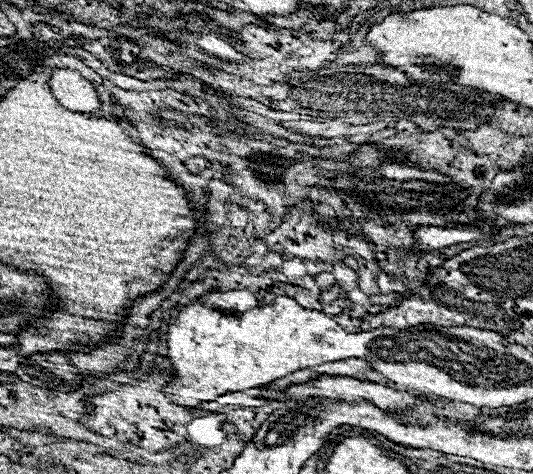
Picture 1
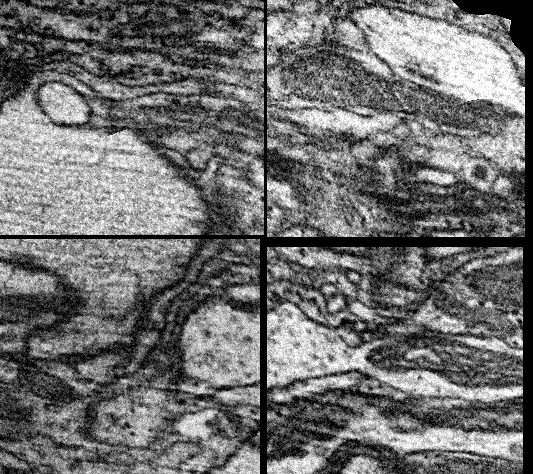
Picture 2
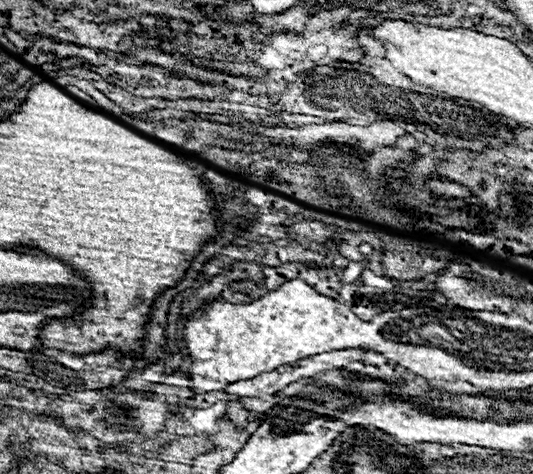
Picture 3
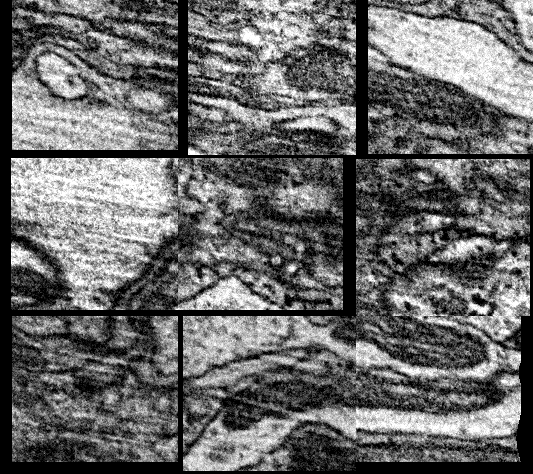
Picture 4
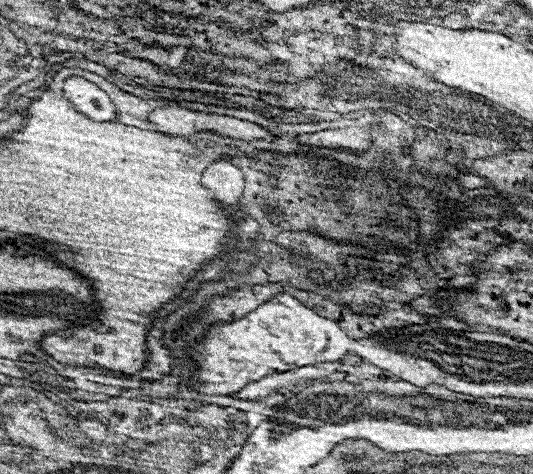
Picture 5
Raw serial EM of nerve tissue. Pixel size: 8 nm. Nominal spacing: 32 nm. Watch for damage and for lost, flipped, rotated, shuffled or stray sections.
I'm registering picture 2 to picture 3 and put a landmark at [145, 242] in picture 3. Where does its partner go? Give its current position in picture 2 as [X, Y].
[144, 247]

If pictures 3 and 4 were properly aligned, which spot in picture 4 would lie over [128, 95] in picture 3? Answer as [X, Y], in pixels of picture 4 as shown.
[105, 61]

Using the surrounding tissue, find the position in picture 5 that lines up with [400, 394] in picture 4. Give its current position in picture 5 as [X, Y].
[457, 412]

